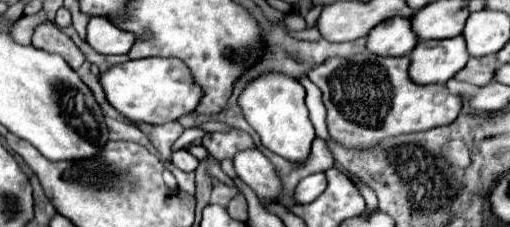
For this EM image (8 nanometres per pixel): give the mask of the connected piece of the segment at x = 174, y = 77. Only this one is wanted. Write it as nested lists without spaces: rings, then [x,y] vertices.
[[[147,57],[111,67],[101,75],[101,85],[109,103],[133,123],[163,125],[195,111],[203,89],[193,81],[189,67],[177,57]]]

